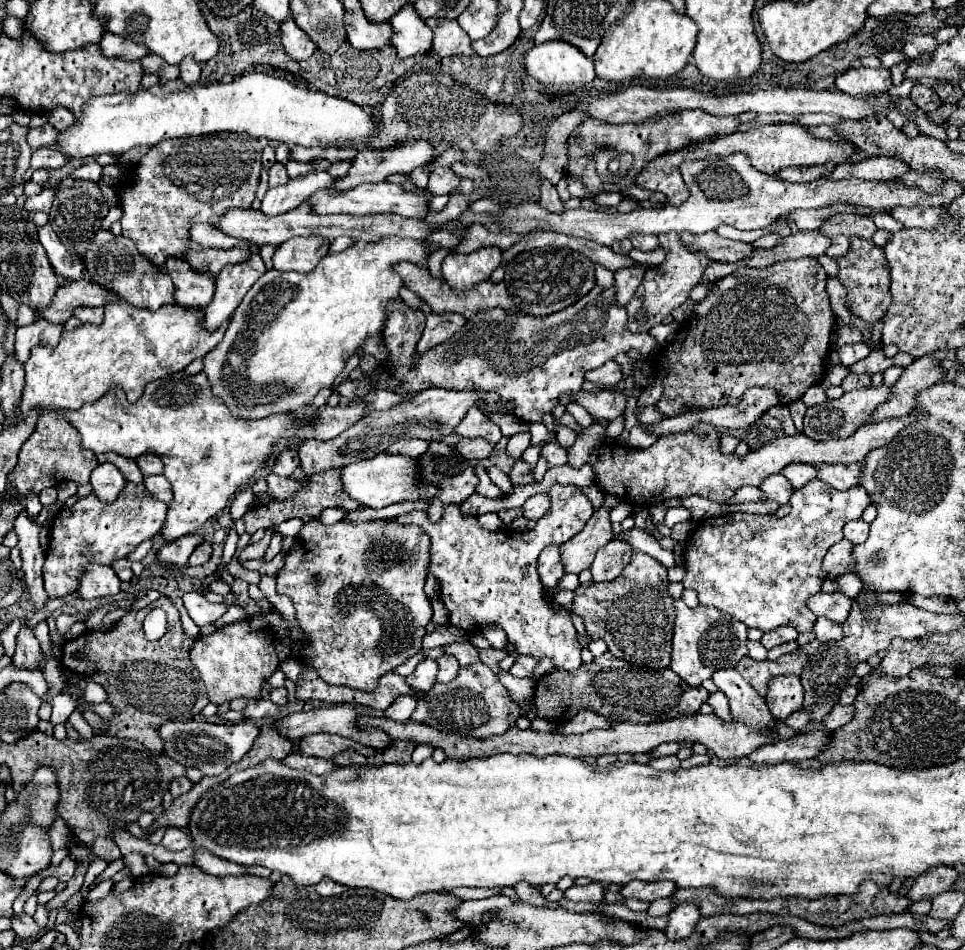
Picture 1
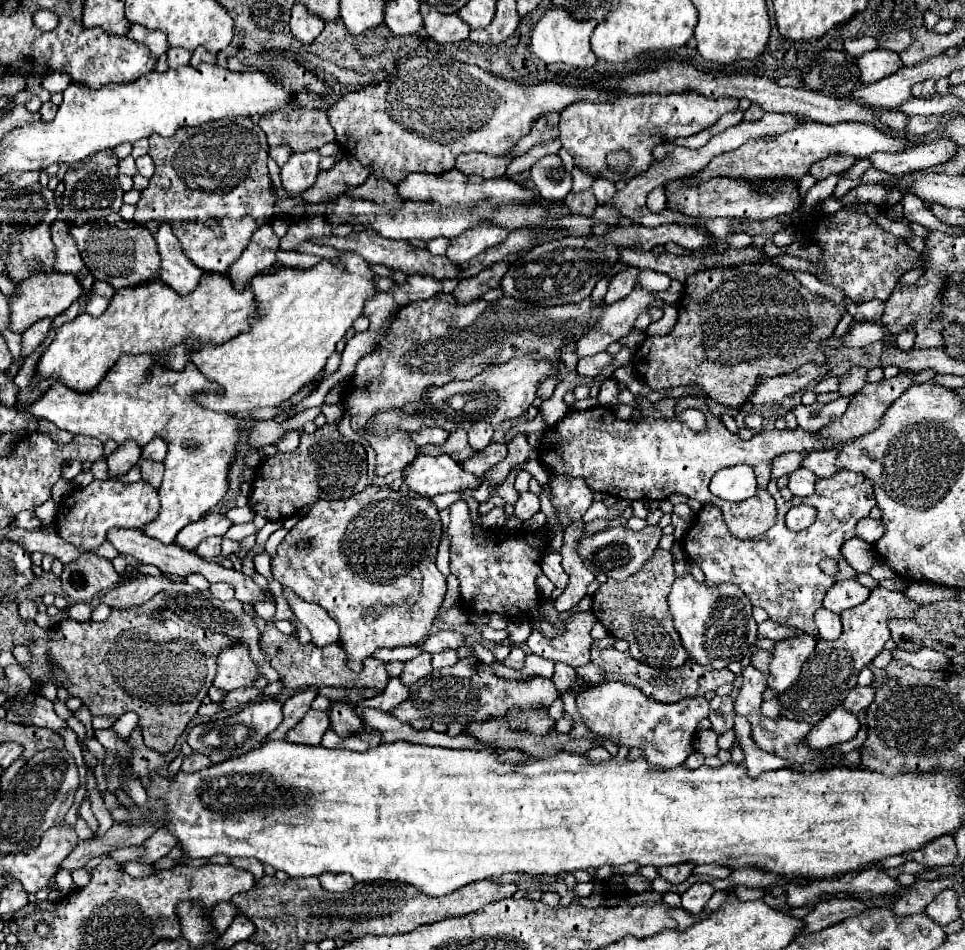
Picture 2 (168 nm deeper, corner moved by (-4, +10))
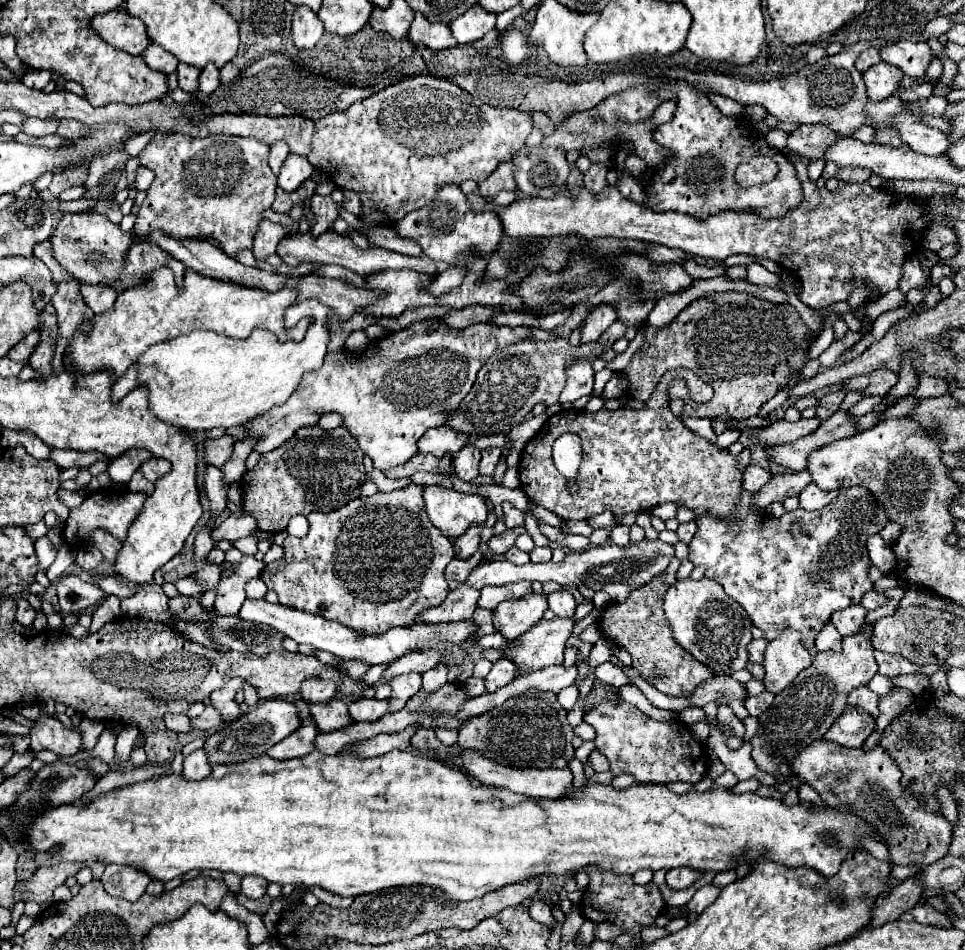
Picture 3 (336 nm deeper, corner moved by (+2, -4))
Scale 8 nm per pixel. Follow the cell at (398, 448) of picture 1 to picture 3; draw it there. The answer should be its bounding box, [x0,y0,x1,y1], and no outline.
[418,426,468,458]

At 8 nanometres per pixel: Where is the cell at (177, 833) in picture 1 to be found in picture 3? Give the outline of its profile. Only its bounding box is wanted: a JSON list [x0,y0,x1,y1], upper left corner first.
[100,864,150,902]

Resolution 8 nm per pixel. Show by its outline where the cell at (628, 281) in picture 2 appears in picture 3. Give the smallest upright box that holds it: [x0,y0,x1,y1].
[580,306,616,344]

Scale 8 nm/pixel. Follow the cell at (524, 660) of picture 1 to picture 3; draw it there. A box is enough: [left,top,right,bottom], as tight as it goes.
[484,658,516,692]

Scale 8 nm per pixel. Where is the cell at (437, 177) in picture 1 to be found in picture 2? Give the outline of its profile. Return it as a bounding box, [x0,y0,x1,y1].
[454,154,510,178]

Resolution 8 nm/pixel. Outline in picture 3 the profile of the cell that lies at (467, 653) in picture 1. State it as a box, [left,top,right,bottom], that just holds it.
[382,650,440,682]

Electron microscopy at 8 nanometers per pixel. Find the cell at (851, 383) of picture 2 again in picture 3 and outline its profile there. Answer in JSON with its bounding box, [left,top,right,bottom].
[816,390,846,420]

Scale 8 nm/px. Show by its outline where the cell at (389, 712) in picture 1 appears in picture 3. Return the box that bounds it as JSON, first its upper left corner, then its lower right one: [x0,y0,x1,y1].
[348,698,388,722]

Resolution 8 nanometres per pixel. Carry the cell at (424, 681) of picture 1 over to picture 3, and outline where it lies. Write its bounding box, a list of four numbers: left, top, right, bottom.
[388,674,422,712]

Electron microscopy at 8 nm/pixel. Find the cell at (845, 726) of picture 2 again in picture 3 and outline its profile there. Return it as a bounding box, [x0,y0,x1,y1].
[824,706,876,748]

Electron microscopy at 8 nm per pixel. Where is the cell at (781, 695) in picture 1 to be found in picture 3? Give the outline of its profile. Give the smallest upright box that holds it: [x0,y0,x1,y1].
[764,630,812,694]

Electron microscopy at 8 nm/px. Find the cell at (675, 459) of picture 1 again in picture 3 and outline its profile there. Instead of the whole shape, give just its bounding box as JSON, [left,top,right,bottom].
[518,368,742,520]

